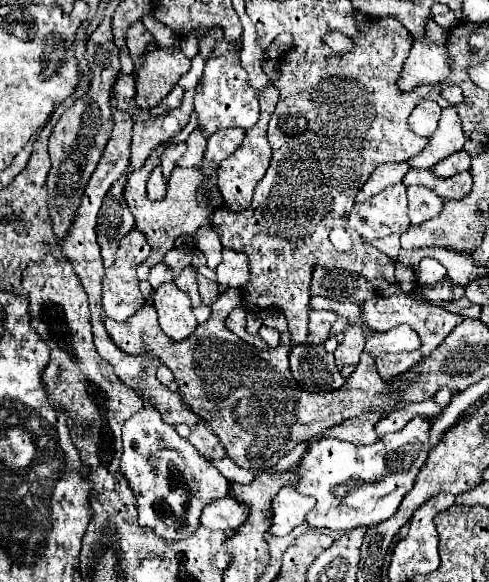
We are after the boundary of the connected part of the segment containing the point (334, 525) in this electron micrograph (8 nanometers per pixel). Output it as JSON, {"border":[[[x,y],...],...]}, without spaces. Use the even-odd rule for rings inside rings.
{"border":[[[418,416],[402,430],[386,434],[370,446],[356,446],[336,438],[320,438],[308,444],[308,450],[294,470],[296,490],[316,498],[316,506],[306,514],[308,526],[338,532],[356,526],[374,526],[394,516],[428,458],[430,428],[432,422],[426,424],[426,418]]]}

